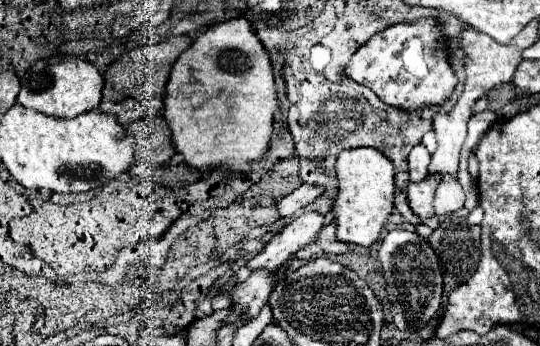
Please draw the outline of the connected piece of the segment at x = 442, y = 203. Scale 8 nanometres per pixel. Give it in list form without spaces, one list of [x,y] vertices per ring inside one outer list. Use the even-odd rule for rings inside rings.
[[[444,175],[435,192],[434,213],[438,213],[438,215],[456,213],[462,205],[464,205],[464,191],[462,191],[458,179],[452,175]]]

